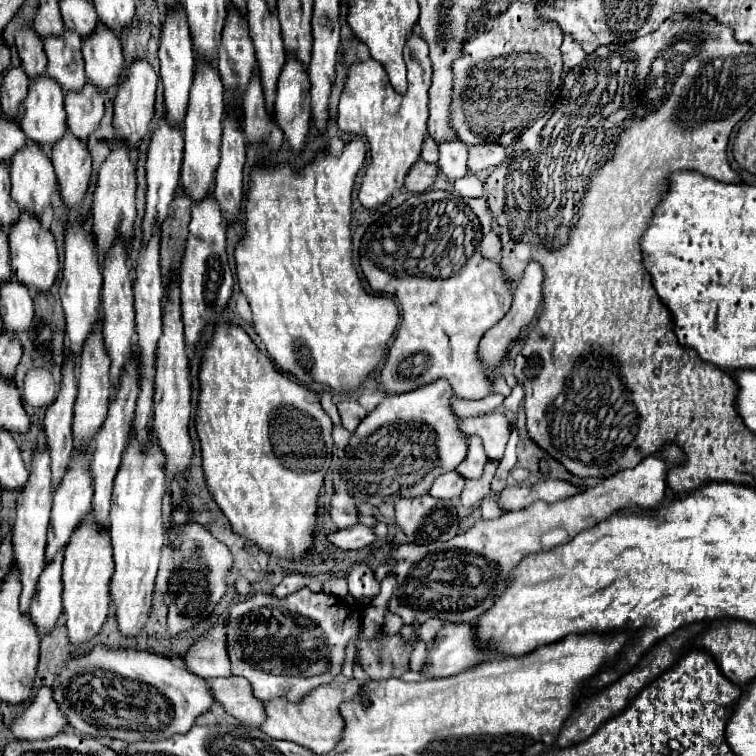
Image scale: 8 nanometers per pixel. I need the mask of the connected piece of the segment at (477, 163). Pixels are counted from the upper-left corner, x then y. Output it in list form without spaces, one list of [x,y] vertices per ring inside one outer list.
[[[482,143],[482,145],[472,145],[470,147],[470,157],[468,157],[468,167],[472,173],[478,173],[488,167],[496,167],[504,163],[506,159],[506,149],[500,147],[500,143]]]

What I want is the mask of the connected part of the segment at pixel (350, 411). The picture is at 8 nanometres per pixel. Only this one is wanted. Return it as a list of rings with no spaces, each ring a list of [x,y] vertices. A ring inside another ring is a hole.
[[[344,399],[344,401],[338,401],[336,405],[342,417],[342,427],[346,427],[350,433],[354,433],[358,423],[368,415],[368,411],[356,399]]]

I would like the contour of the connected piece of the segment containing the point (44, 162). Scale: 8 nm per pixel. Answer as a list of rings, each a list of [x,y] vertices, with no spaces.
[[[28,143],[18,155],[14,155],[10,163],[10,179],[12,179],[12,199],[18,203],[22,211],[30,211],[40,219],[42,211],[52,205],[52,197],[56,191],[56,175],[50,163],[50,157],[34,143]]]

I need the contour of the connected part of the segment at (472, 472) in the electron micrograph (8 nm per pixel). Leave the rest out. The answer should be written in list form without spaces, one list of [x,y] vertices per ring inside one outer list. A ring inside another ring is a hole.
[[[468,437],[468,455],[456,471],[466,479],[480,479],[482,469],[488,461],[490,459],[486,459],[486,451],[482,447],[482,441],[478,437]]]

